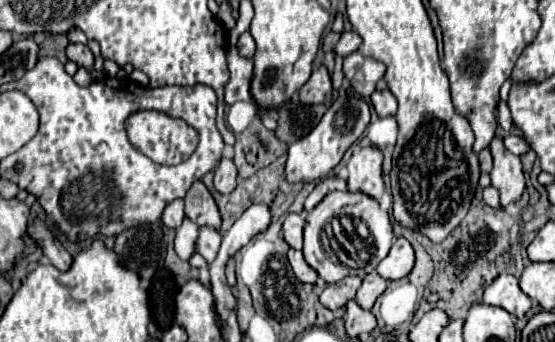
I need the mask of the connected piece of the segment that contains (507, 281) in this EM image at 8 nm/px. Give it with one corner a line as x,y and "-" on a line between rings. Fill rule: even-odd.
499,274
487,288
483,296
485,304
505,308
509,314
523,318
531,310
531,298
519,288
519,280
511,274

